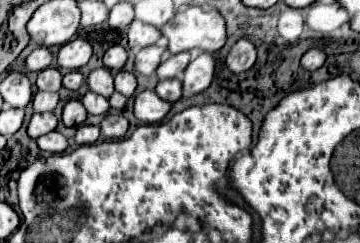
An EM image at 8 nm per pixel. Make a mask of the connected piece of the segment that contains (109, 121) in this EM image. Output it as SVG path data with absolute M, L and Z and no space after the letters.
M107 114L101 122L101 134L105 138L123 138L127 134L127 128L129 128L129 122L127 118L123 116L113 116L113 114Z

